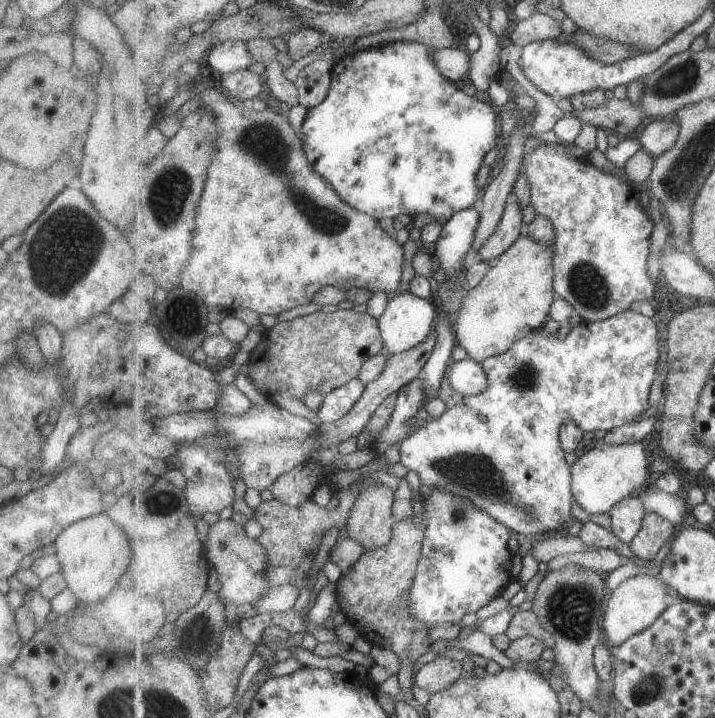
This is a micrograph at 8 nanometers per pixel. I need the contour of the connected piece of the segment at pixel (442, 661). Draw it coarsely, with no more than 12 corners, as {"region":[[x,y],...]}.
{"region":[[438,658],[418,667],[414,682],[434,693],[463,676],[463,664]]}

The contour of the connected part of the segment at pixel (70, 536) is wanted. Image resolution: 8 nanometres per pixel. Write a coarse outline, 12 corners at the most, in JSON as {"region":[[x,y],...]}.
{"region":[[102,511],[52,542],[68,589],[97,604],[129,564]]}

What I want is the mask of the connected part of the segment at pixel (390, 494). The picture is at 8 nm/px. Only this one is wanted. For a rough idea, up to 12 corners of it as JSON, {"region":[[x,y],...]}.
{"region":[[396,490],[357,496],[345,527],[365,552],[391,542]]}

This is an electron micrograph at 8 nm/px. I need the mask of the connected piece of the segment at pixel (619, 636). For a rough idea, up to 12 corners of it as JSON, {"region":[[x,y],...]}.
{"region":[[658,575],[611,592],[603,630],[616,649],[669,608]]}

